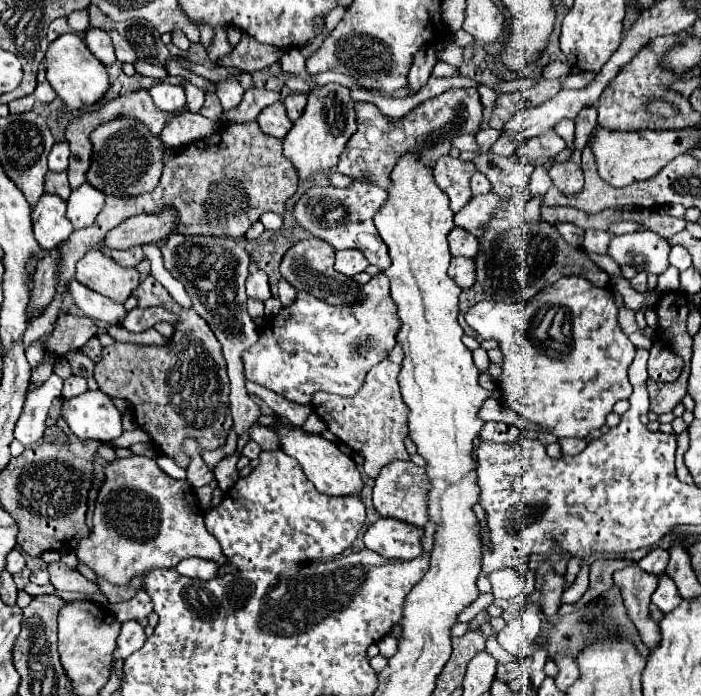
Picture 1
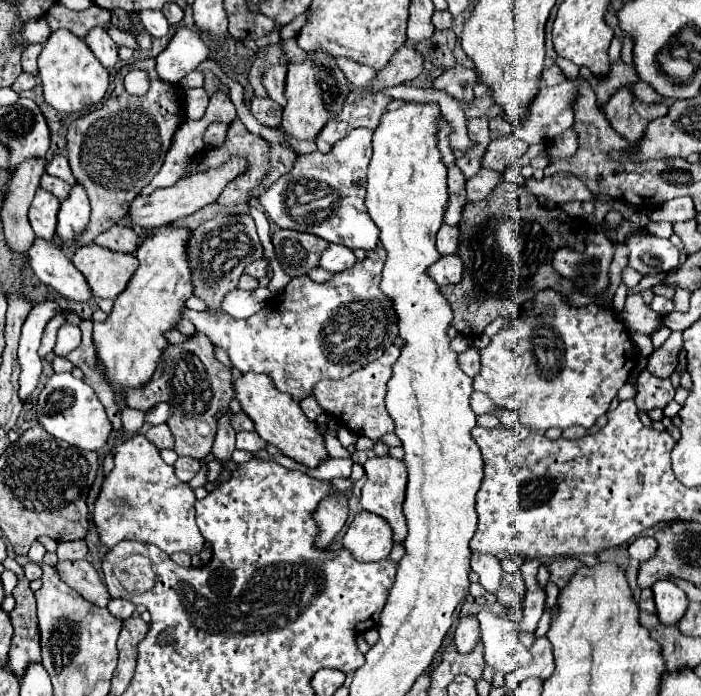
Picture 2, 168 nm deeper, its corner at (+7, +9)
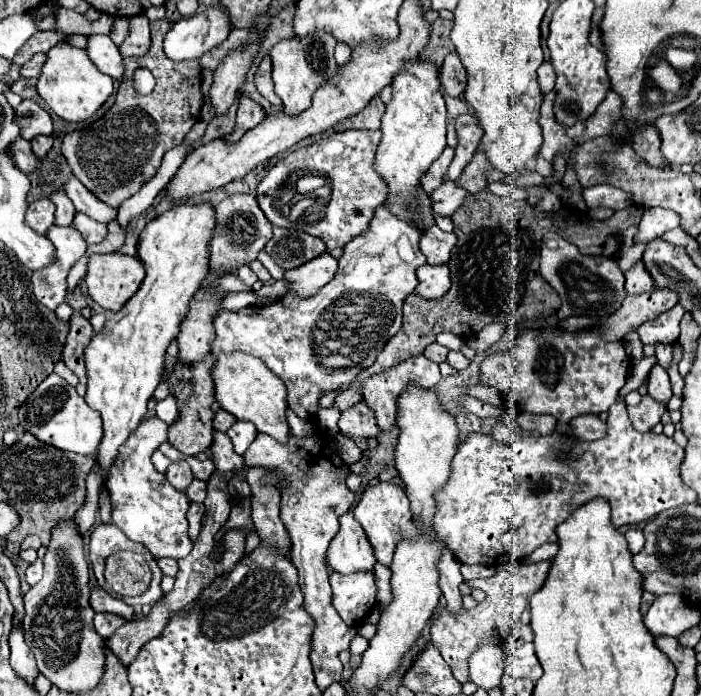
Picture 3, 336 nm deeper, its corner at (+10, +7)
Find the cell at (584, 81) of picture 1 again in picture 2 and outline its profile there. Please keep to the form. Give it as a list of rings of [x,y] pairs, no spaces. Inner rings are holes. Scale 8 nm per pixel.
[[[557,65],[547,67],[547,69],[543,71],[543,81],[545,81],[545,85],[555,85],[555,83],[561,83],[563,79],[565,79],[565,75],[563,75],[563,71],[561,71]]]

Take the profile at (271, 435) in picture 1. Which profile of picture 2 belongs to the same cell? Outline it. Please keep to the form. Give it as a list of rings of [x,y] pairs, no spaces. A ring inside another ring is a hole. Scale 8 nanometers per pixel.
[[[243,411],[231,415],[231,427],[233,427],[235,431],[253,431],[253,429],[255,429],[255,427],[253,427],[253,421],[251,421]]]

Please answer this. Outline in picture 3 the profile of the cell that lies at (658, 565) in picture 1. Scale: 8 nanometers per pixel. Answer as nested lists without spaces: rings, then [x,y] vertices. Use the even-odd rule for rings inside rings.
[[[638,529],[626,531],[626,541],[628,541],[628,551],[630,551],[632,555],[640,553],[642,547],[644,547],[644,535],[642,535],[642,531],[638,531]]]

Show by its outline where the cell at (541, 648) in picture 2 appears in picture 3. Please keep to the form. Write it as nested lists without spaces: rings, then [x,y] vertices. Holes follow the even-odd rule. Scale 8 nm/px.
[[[524,643],[520,649],[516,649],[512,655],[506,659],[506,669],[514,671],[514,677],[530,677],[530,679],[540,679],[542,677],[542,667],[534,651],[534,643]]]

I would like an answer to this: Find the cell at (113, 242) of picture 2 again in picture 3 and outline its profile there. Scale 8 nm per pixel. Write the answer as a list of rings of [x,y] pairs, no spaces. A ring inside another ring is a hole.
[[[76,215],[74,217],[74,225],[76,225],[76,229],[84,235],[84,239],[86,239],[86,243],[88,245],[98,245],[98,243],[102,243],[104,239],[106,239],[106,225],[104,223],[100,223],[100,221],[94,221],[94,219],[88,219],[86,215]]]

